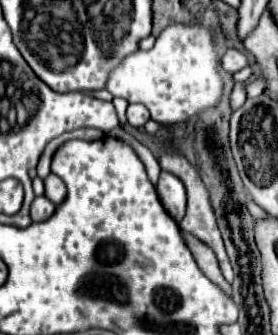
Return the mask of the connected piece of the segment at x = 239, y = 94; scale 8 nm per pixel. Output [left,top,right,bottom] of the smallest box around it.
[230,82,246,110]

